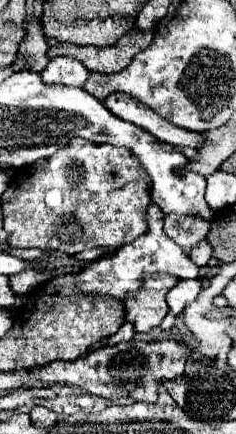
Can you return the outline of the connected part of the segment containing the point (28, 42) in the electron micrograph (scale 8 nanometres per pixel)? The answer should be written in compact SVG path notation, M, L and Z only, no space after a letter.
M31 20L29 26L27 26L27 38L23 38L21 48L19 48L19 54L21 54L21 56L31 58L29 70L41 72L41 70L47 66L47 62L49 62L49 58L47 58L47 48L49 48L49 44L47 44L43 32L37 28L37 22Z

